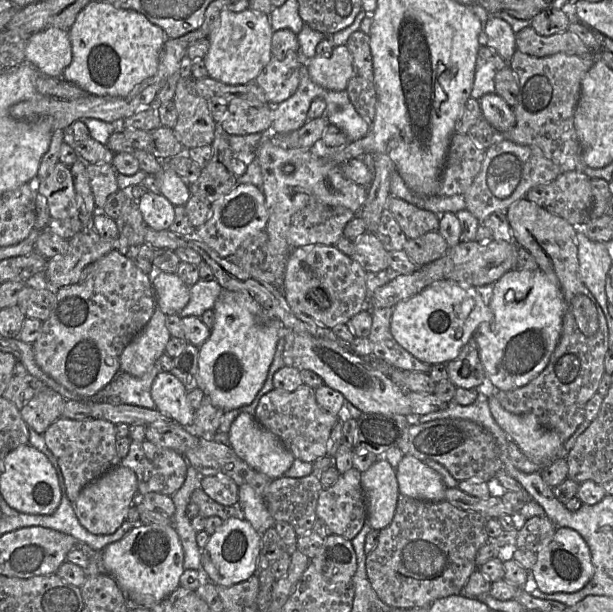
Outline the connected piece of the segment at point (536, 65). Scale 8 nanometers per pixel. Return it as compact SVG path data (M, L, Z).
M518 50L509 67L518 78L518 102L513 108L515 125L503 138L516 144L538 147L544 156L553 161L562 172L584 172L588 166L582 157L582 149L574 127L574 113L581 94L581 82L597 60L590 52L581 56L557 53L537 58Z

